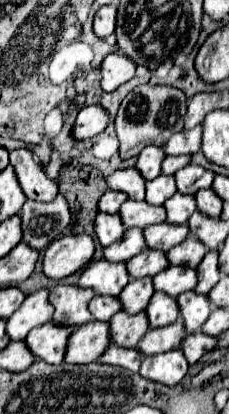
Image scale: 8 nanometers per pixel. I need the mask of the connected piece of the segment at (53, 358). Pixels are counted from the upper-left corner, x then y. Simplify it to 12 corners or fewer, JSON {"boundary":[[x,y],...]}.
{"boundary":[[45,323],[25,343],[37,359],[63,363],[71,327]]}

